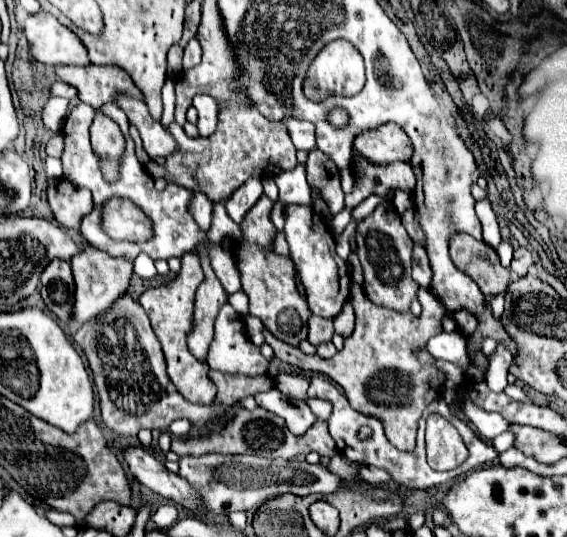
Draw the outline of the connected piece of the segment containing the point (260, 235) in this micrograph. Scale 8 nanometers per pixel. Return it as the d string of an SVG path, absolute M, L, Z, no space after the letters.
M266 195L258 199L258 207L254 207L254 211L246 215L246 223L242 223L244 239L238 241L234 255L242 275L242 289L250 297L250 315L260 317L264 327L276 339L288 345L298 345L302 339L308 337L308 317L312 313L306 307L306 299L296 289L294 263L272 251L272 239L276 233L270 221L272 207L274 207L274 201L270 201Z

